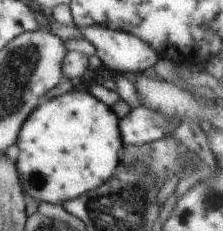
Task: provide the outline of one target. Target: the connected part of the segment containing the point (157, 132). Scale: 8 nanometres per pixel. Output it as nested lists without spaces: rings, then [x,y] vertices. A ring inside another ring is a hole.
[[[138,106],[119,119],[119,131],[125,145],[144,146],[171,135],[182,120],[169,121],[154,109]]]

